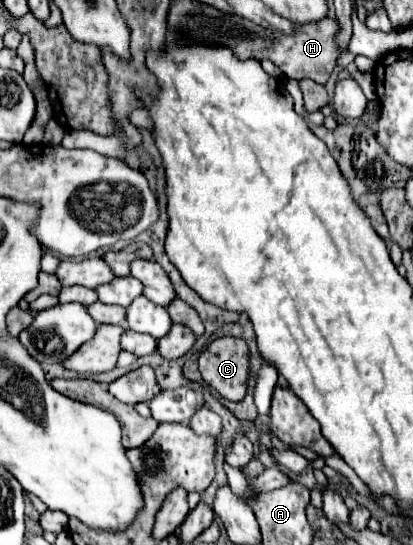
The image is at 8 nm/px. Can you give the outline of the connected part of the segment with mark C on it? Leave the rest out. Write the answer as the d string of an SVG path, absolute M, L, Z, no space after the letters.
M216 338L200 354L202 378L228 400L244 400L248 390L248 344L240 338Z

